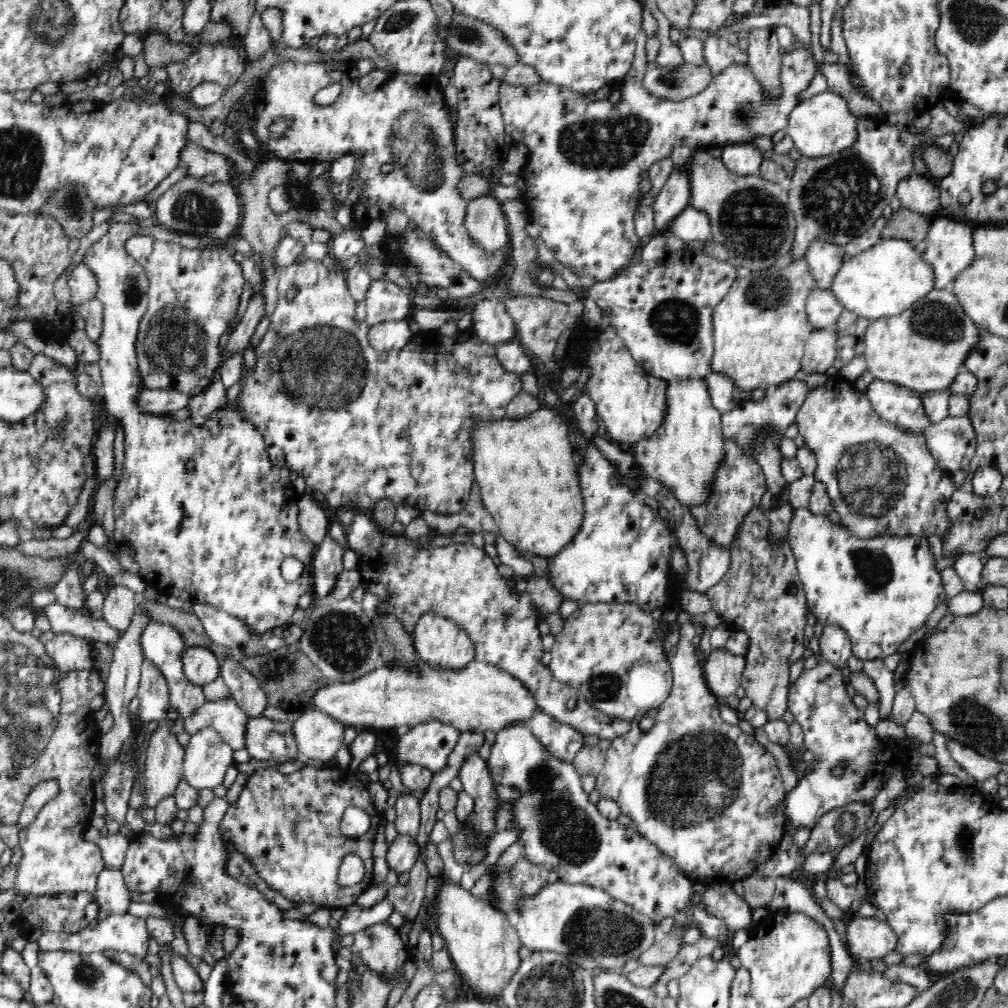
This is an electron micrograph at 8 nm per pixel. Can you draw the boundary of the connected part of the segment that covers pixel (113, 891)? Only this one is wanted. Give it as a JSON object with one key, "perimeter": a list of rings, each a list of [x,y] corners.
{"perimeter":[[[104,867],[99,872],[94,892],[103,915],[126,914],[132,901],[121,870]]]}

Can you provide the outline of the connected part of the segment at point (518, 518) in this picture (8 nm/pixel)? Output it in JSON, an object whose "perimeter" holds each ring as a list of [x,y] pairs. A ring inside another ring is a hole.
{"perimeter":[[[542,407],[524,417],[476,419],[469,428],[475,482],[486,510],[494,517],[498,534],[522,552],[532,552],[540,558],[552,559],[582,526],[584,499],[578,478],[576,445],[572,427],[560,415]]]}

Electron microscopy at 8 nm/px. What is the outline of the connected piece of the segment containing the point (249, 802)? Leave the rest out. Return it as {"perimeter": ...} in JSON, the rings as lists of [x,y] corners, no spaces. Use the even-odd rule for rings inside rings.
{"perimeter":[[[308,764],[288,776],[281,774],[274,767],[256,771],[245,781],[239,799],[228,807],[224,815],[220,824],[223,841],[232,840],[239,852],[250,857],[251,864],[255,865],[266,884],[295,904],[320,904],[327,909],[334,904],[347,908],[354,905],[357,897],[372,885],[372,865],[374,864],[372,846],[382,821],[382,813],[374,807],[367,784],[362,783],[350,769],[338,769],[335,766],[324,766],[318,769]],[[349,806],[364,809],[371,818],[371,828],[358,839],[348,839],[340,833],[343,812]],[[350,852],[358,854],[364,862],[365,875],[357,884],[340,887],[338,868],[342,858]]]}

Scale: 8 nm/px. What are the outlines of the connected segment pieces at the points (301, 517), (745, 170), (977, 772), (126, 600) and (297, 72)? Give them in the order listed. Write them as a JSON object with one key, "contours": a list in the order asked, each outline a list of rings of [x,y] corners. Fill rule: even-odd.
{"contours":[[[[305,493],[297,501],[298,524],[308,538],[319,545],[328,534],[330,520],[313,495]]],[[[732,143],[721,146],[721,161],[740,176],[756,175],[764,160],[762,151],[749,143]]],[[[954,737],[948,739],[947,745],[952,759],[961,766],[962,770],[966,770],[969,776],[974,777],[977,783],[988,780],[992,776],[996,777],[1002,772],[1002,763],[988,759],[982,753],[972,749],[971,746],[955,740]]],[[[113,584],[105,596],[103,604],[103,619],[108,624],[119,629],[119,635],[124,634],[132,622],[135,610],[138,608],[138,594],[133,590]]],[[[328,61],[324,62],[324,64],[316,64],[308,63],[306,64],[294,64],[294,62],[284,62],[284,64],[280,64],[280,66],[276,66],[270,74],[267,74],[256,88],[254,92],[254,119],[252,122],[252,126],[250,129],[253,131],[255,135],[255,139],[259,142],[259,146],[261,146],[261,150],[263,154],[268,159],[277,159],[284,160],[287,158],[294,158],[295,161],[304,161],[309,163],[315,162],[330,162],[336,160],[336,158],[340,158],[344,156],[344,154],[358,154],[358,158],[360,158],[360,168],[358,168],[358,178],[356,178],[356,186],[358,186],[358,182],[360,182],[360,178],[366,178],[366,186],[362,188],[362,192],[360,192],[360,198],[358,198],[358,204],[356,204],[356,208],[354,208],[354,224],[358,226],[360,229],[366,228],[370,222],[376,222],[376,220],[380,220],[384,222],[384,218],[396,208],[396,210],[404,210],[406,212],[406,216],[416,224],[416,226],[420,226],[420,232],[422,235],[426,235],[428,239],[432,239],[434,245],[438,247],[438,251],[442,253],[442,255],[448,255],[448,258],[452,259],[456,262],[460,268],[464,271],[468,272],[472,279],[478,281],[488,281],[488,283],[505,280],[509,275],[509,271],[511,270],[511,260],[509,255],[505,252],[496,252],[496,254],[487,254],[486,250],[483,250],[480,246],[475,246],[473,244],[473,239],[469,236],[467,229],[465,228],[465,217],[467,214],[467,201],[462,199],[462,195],[459,193],[457,189],[457,184],[459,180],[465,174],[462,168],[458,168],[458,163],[456,162],[455,155],[455,123],[454,116],[449,111],[445,101],[444,101],[444,93],[442,88],[439,87],[439,77],[438,75],[413,75],[412,73],[399,73],[394,78],[390,78],[380,86],[380,88],[376,89],[371,93],[364,93],[358,83],[360,82],[360,72],[356,67],[354,62],[342,62],[342,64],[338,64],[338,70],[336,70],[336,61]],[[330,84],[338,84],[342,85],[342,90],[340,92],[340,96],[338,99],[328,106],[320,106],[314,103],[314,96],[318,94],[319,90],[322,88],[326,88],[326,86],[330,86]],[[276,120],[290,121],[290,124],[287,124],[285,128],[285,132],[282,133],[279,137],[270,136],[270,128],[272,128],[272,122],[276,122]],[[390,163],[393,164],[393,171],[391,173],[384,174],[380,171],[380,167],[382,164]]]]}

